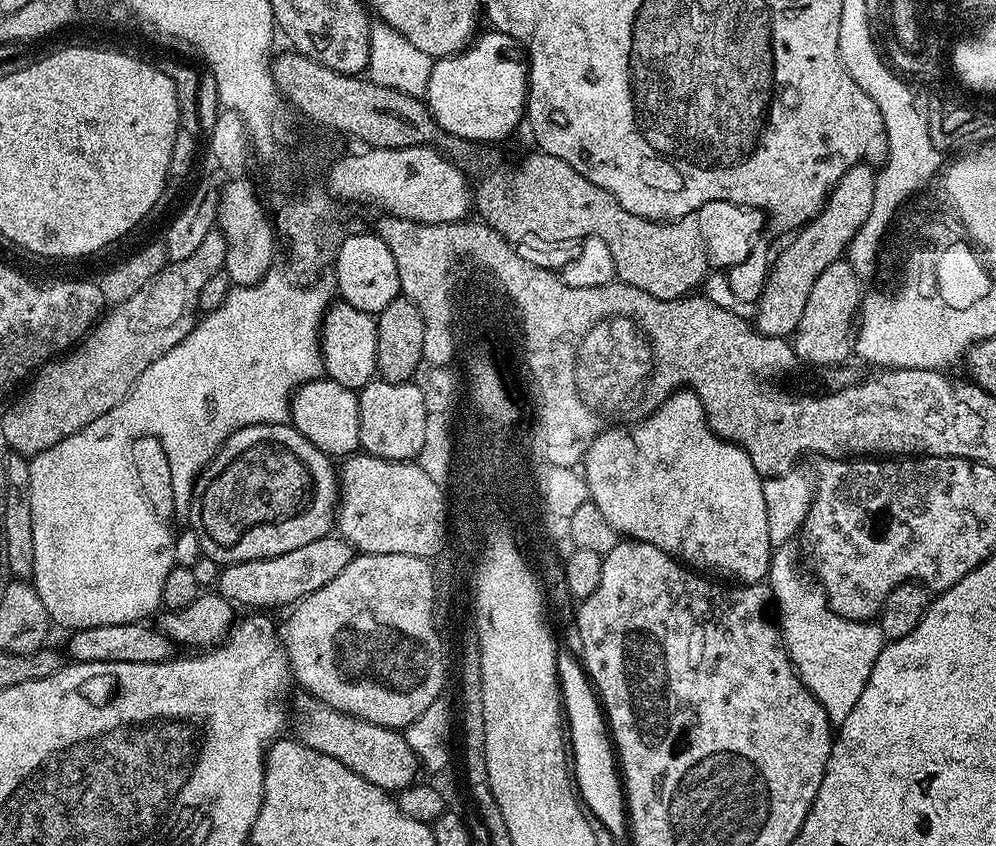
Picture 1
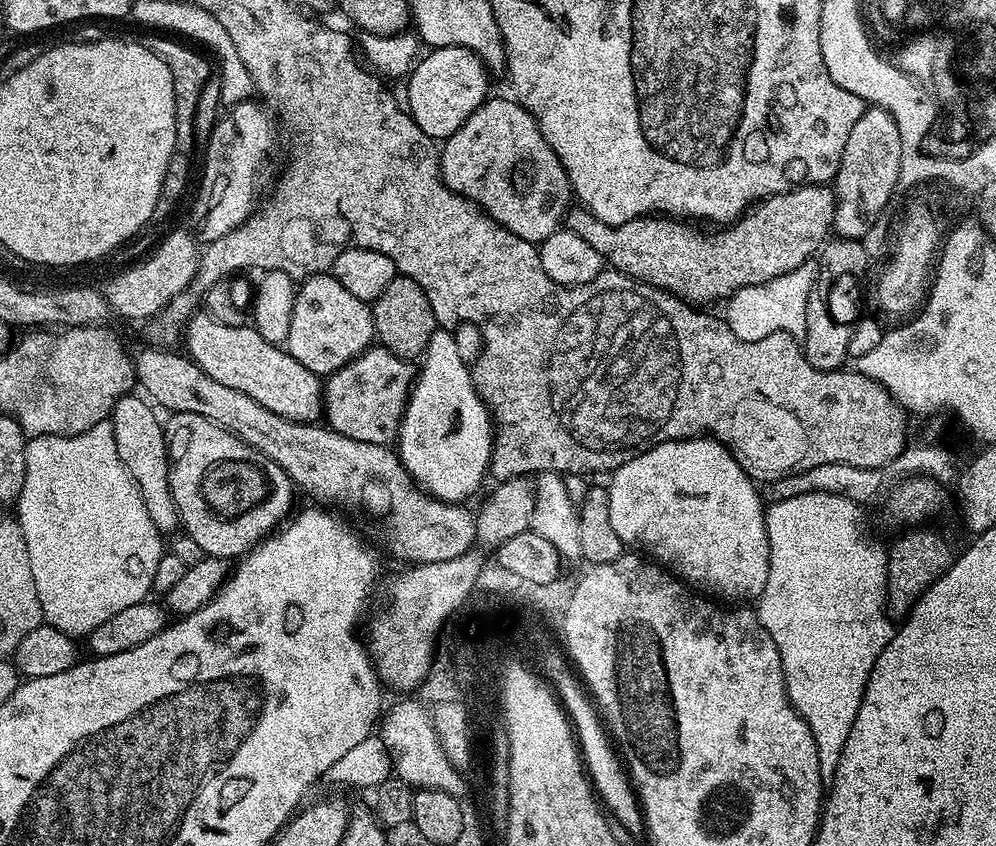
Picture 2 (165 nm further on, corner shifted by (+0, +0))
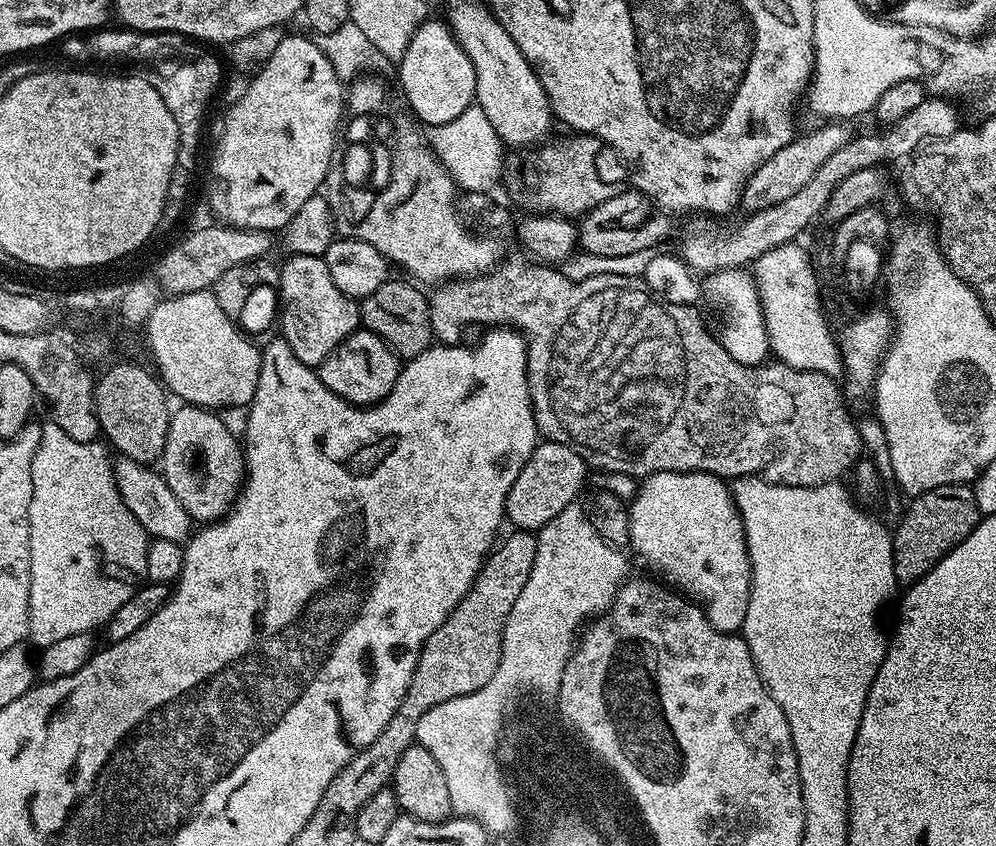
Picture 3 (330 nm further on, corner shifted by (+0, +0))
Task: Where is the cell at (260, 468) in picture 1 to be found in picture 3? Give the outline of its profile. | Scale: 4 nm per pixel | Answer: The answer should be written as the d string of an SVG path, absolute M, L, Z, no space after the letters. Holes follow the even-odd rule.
M180 406L171 413L166 434L166 446L162 457L162 475L174 490L174 498L186 506L186 514L190 514L196 522L215 522L221 516L228 515L228 509L236 503L236 497L242 491L244 482L244 453L239 439L232 437L232 432L219 420L215 411L195 406Z

